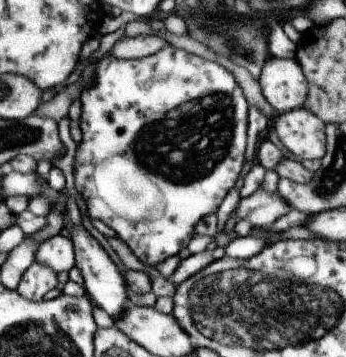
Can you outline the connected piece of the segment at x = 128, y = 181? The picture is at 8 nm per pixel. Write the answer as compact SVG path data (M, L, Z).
M168 45L158 54L142 60L120 60L112 54L106 54L96 61L96 78L90 86L84 86L80 94L81 114L79 125L83 132L82 144L77 145L74 157L75 188L85 201L88 217L101 220L115 230L115 234L126 243L133 254L148 266L158 266L170 256L180 254L192 242L196 235L196 224L208 214L215 214L228 196L228 192L240 178L246 146L248 146L248 109L250 104L243 85L236 80L236 75L224 68L219 62L210 62L200 56Z

